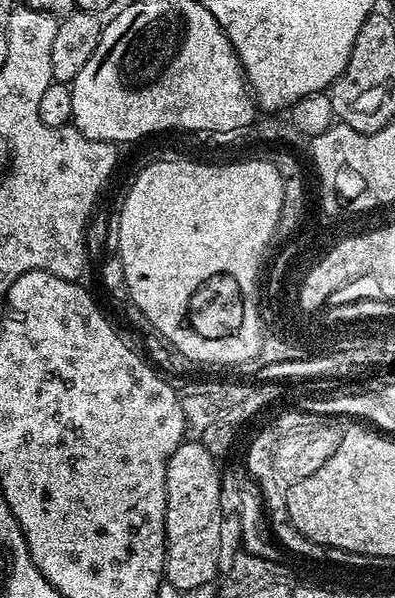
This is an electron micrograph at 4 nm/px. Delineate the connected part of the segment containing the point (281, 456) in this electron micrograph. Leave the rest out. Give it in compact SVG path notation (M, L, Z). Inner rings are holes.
M292 409L281 414L265 429L258 432L246 451L245 467L258 484L267 516L267 523L278 544L301 555L318 554L318 546L302 535L289 521L286 495L289 489L307 476L314 474L338 450L339 443L351 431L348 420L327 415L311 414Z

